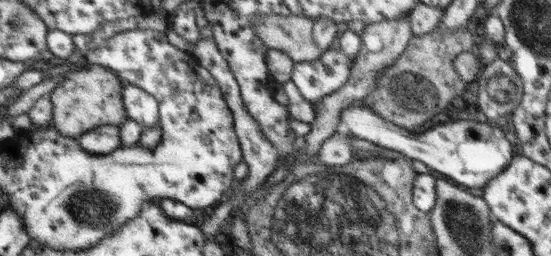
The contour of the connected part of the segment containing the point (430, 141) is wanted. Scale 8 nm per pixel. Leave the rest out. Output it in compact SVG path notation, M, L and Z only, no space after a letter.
M363 101L351 102L342 109L339 120L348 126L354 136L382 148L401 152L411 160L420 160L430 169L466 188L484 188L496 174L500 174L508 166L515 155L514 146L505 136L506 130L490 122L463 119L434 127L428 126L423 132L413 132L388 122L388 119L376 114Z

